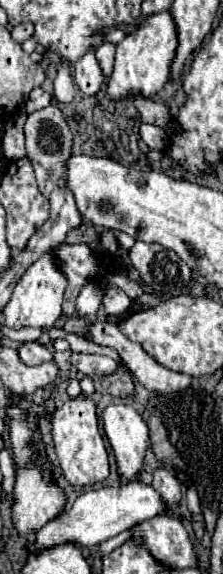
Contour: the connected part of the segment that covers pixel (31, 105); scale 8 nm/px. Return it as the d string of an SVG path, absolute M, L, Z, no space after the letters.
M41 89L33 90L33 94L29 94L24 101L24 108L27 110L27 114L33 113L38 109L42 109L50 104L52 101L52 96L50 94L45 94Z

